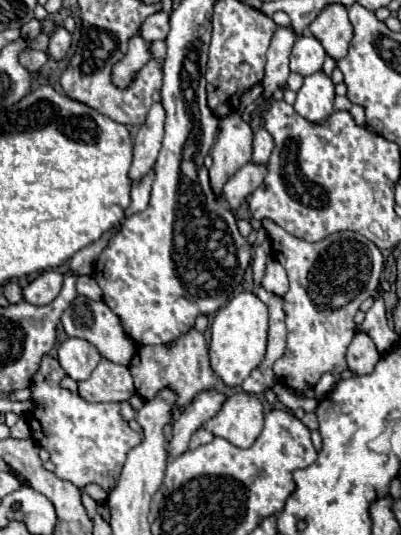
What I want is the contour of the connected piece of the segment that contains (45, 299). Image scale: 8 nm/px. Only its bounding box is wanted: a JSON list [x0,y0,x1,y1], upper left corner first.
[22,271,62,305]

